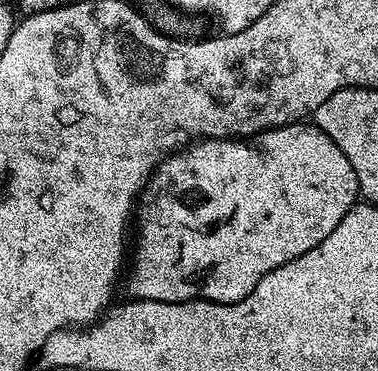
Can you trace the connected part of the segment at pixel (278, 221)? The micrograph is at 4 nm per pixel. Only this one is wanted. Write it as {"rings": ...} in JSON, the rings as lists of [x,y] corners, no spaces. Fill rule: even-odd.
{"rings":[[[294,123],[281,125],[277,129],[267,129],[257,134],[255,143],[249,139],[201,139],[196,143],[168,156],[157,167],[151,178],[147,193],[153,198],[141,209],[141,226],[137,233],[141,238],[137,241],[137,254],[132,254],[131,269],[133,274],[129,277],[129,289],[134,298],[143,301],[214,301],[216,305],[233,305],[242,301],[259,283],[263,275],[283,267],[289,261],[299,259],[311,247],[323,243],[335,227],[339,227],[339,219],[351,211],[351,207],[358,204],[359,190],[355,179],[355,167],[347,163],[347,155],[331,143],[331,139],[315,123]]]}

